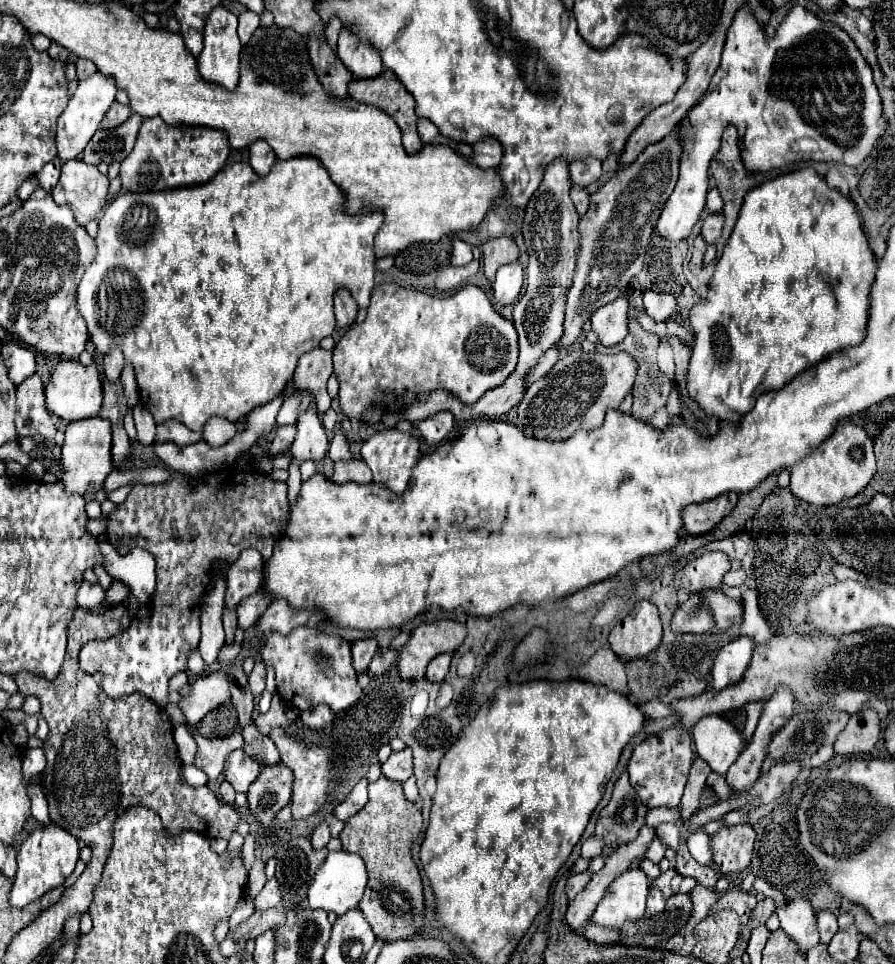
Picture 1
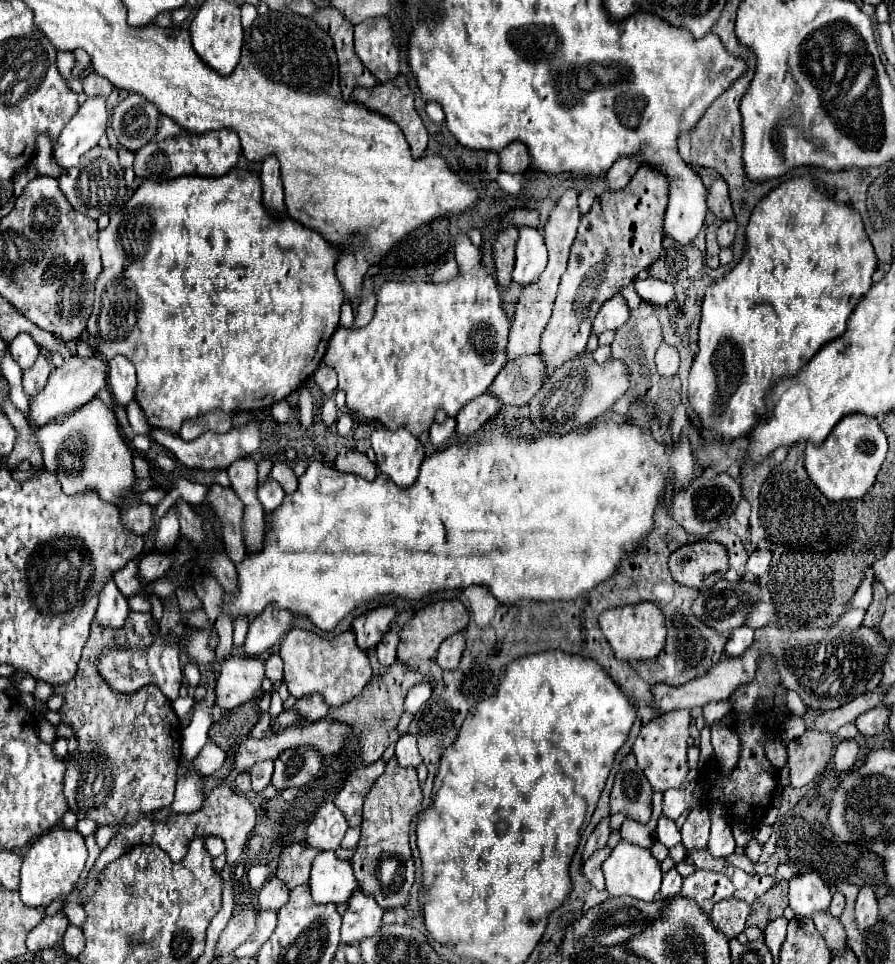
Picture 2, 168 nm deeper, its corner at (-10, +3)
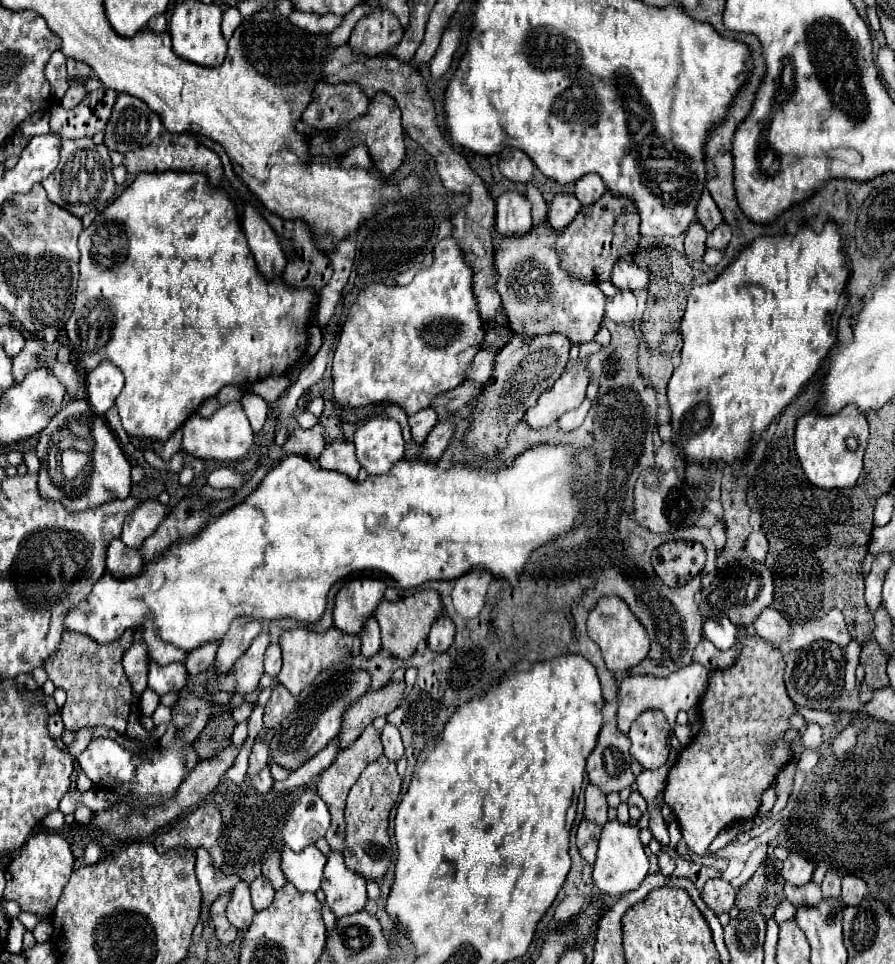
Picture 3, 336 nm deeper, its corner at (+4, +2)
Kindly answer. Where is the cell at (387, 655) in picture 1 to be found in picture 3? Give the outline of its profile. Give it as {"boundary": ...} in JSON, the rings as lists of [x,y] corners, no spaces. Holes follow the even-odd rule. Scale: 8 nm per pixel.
{"boundary":[[[370,617],[362,631],[360,631],[360,639],[362,639],[362,655],[364,657],[372,657],[374,653],[380,651],[380,629],[378,629],[378,621],[374,617]]]}

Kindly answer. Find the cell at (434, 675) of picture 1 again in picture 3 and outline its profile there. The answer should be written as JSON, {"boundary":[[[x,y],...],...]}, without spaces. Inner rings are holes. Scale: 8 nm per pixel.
{"boundary":[[[440,615],[430,629],[428,645],[432,651],[442,653],[452,645],[452,641],[454,641],[454,623],[448,615]]]}

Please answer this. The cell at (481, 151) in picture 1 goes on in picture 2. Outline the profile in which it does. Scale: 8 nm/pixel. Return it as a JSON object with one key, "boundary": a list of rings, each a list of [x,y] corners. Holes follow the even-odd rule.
{"boundary":[[[512,142],[508,146],[504,146],[500,152],[500,170],[502,172],[524,172],[530,166],[530,156],[528,156],[528,148],[522,142]]]}

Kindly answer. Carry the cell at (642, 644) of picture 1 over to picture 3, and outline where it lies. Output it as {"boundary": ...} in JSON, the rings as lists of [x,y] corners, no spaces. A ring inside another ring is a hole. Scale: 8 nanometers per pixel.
{"boundary":[[[604,597],[588,615],[588,637],[600,647],[602,659],[612,673],[630,671],[648,655],[648,635],[636,615],[628,609],[628,605],[618,597]]]}

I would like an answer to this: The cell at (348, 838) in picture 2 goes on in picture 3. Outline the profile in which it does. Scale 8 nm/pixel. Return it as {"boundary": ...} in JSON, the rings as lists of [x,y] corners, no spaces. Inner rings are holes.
{"boundary":[[[332,851],[324,869],[324,877],[322,877],[322,891],[326,893],[326,903],[332,907],[332,911],[336,913],[336,917],[344,917],[356,911],[364,909],[366,903],[366,881],[360,877],[360,873],[350,871],[344,865],[344,857],[340,851]]]}

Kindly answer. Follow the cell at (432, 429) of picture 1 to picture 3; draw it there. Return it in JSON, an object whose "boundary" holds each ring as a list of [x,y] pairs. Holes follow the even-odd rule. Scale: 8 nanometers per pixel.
{"boundary":[[[432,407],[420,409],[420,413],[412,413],[412,417],[408,417],[408,425],[412,431],[412,439],[416,443],[424,443],[426,435],[436,425],[436,411]]]}

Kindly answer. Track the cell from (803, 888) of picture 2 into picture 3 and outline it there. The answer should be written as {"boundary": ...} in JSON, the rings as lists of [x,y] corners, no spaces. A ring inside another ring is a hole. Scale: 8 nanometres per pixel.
{"boundary":[[[790,853],[788,859],[784,861],[782,875],[786,881],[790,881],[794,885],[804,885],[812,879],[812,871],[814,871],[812,861],[804,859],[800,853]]]}

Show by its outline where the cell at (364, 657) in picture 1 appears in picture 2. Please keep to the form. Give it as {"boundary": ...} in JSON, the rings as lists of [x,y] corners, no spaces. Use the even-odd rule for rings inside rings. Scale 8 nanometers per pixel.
{"boundary":[[[382,606],[354,620],[352,630],[356,634],[356,642],[362,648],[362,652],[368,652],[380,644],[382,636],[390,630],[394,618],[396,618],[396,610]]]}

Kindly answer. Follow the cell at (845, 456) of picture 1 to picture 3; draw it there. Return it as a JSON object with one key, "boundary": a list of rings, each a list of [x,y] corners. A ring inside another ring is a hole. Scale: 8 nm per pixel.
{"boundary":[[[846,405],[840,413],[820,417],[820,413],[810,411],[796,421],[794,445],[798,461],[808,477],[808,481],[822,489],[844,489],[852,487],[862,473],[862,457],[868,439],[866,415],[856,409],[856,405]]]}

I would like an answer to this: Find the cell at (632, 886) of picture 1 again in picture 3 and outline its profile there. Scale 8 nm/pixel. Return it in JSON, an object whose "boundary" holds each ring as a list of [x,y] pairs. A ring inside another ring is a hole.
{"boundary":[[[618,819],[608,821],[602,829],[596,863],[594,863],[594,883],[600,889],[600,893],[618,897],[626,891],[632,891],[642,883],[646,873],[648,873],[648,857],[644,853],[644,845],[640,841],[640,827],[620,823]]]}

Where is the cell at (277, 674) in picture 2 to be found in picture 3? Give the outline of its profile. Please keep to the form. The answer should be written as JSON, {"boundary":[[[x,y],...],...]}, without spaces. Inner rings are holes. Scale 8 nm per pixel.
{"boundary":[[[270,645],[264,655],[264,667],[268,675],[278,675],[282,669],[282,655],[280,655],[280,645]]]}

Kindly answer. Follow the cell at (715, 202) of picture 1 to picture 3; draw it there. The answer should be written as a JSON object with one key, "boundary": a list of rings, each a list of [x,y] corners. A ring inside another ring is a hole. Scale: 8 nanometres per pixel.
{"boundary":[[[704,191],[700,203],[698,203],[698,221],[704,225],[704,229],[710,233],[716,225],[722,223],[722,213],[718,209],[718,205],[714,203],[714,199],[710,197],[708,191]]]}

